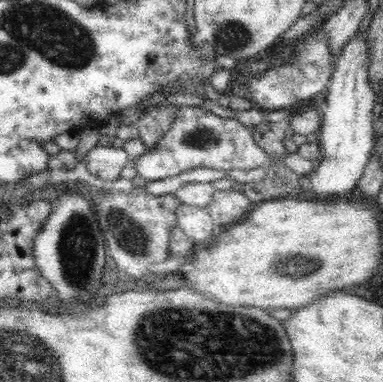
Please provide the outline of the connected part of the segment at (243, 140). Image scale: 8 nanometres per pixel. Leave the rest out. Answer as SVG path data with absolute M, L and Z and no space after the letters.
M190 105L178 106L169 131L164 133L154 147L131 162L136 166L137 175L147 181L164 180L200 167L229 171L266 168L276 163L282 163L299 176L310 174L313 168L313 161L302 158L297 152L273 158L256 144L252 128L234 118L217 116L205 106Z

